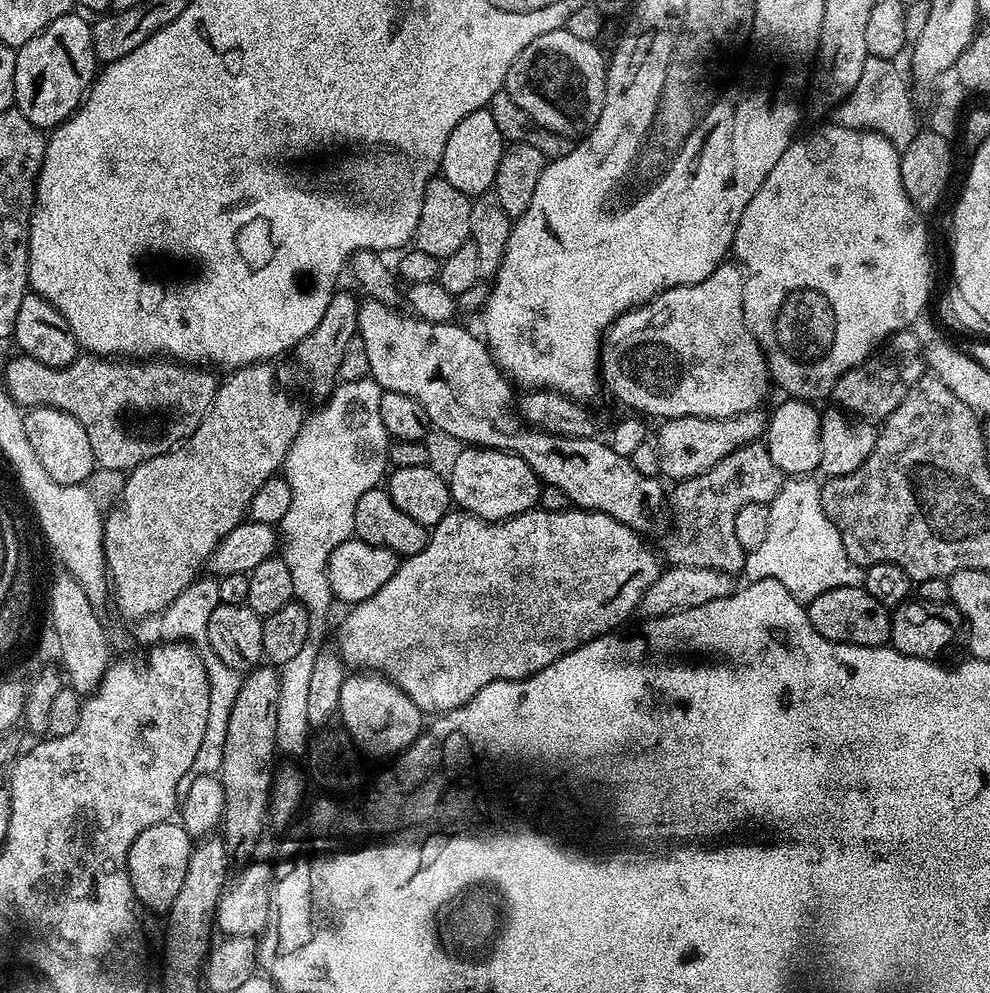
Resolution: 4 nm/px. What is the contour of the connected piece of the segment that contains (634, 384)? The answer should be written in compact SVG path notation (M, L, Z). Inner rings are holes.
M725 262L702 282L667 288L647 304L623 312L600 341L603 387L607 391L609 388L628 407L625 409L635 410L645 417L660 416L661 421L683 416L730 418L757 411L768 392L768 384L770 388L770 377L764 352L744 317L743 293L743 268L739 263Z

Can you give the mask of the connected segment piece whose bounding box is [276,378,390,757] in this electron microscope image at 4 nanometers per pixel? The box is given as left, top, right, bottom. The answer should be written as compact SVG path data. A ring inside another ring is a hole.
M375 380L337 383L321 404L324 405L313 416L311 413L305 419L284 459L282 477L289 484L290 506L278 523L282 558L286 566L290 566L290 578L294 578L295 603L308 612L308 633L302 650L278 668L276 746L283 753L300 757L305 755L310 744L307 719L310 674L314 670L314 658L325 645L328 611L334 605L328 577L330 554L334 554L342 542L353 539L354 506L358 506L358 498L362 498L366 490L377 487L385 479L389 467L390 437L386 426L382 426L382 389Z

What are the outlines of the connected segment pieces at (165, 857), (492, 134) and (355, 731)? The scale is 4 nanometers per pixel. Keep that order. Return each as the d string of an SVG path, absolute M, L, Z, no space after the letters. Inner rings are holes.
M180 822L155 824L150 826L150 830L142 830L142 834L138 834L134 846L130 846L128 873L136 899L145 909L161 914L171 909L174 898L178 898L178 890L182 890L193 847L193 837Z
M487 108L474 110L474 114L466 114L466 118L462 118L458 126L454 126L450 138L446 138L446 150L442 150L439 175L450 182L450 186L462 190L462 194L470 198L482 196L485 192L493 191L498 162L502 162L505 147L506 141L502 134L498 134L494 114L490 114Z
M368 670L345 675L338 720L344 723L341 724L343 731L348 733L349 740L361 753L392 758L399 757L408 749L426 727L425 713L410 702L408 695L397 684L383 674L373 674Z

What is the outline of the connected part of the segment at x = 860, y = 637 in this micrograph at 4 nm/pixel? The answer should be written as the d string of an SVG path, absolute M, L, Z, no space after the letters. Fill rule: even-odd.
M842 586L838 590L826 590L826 594L818 594L818 598L807 601L810 626L835 644L853 644L854 646L866 646L867 648L883 648L892 639L892 617L889 609L884 608L876 598L870 598L870 594L862 586Z

